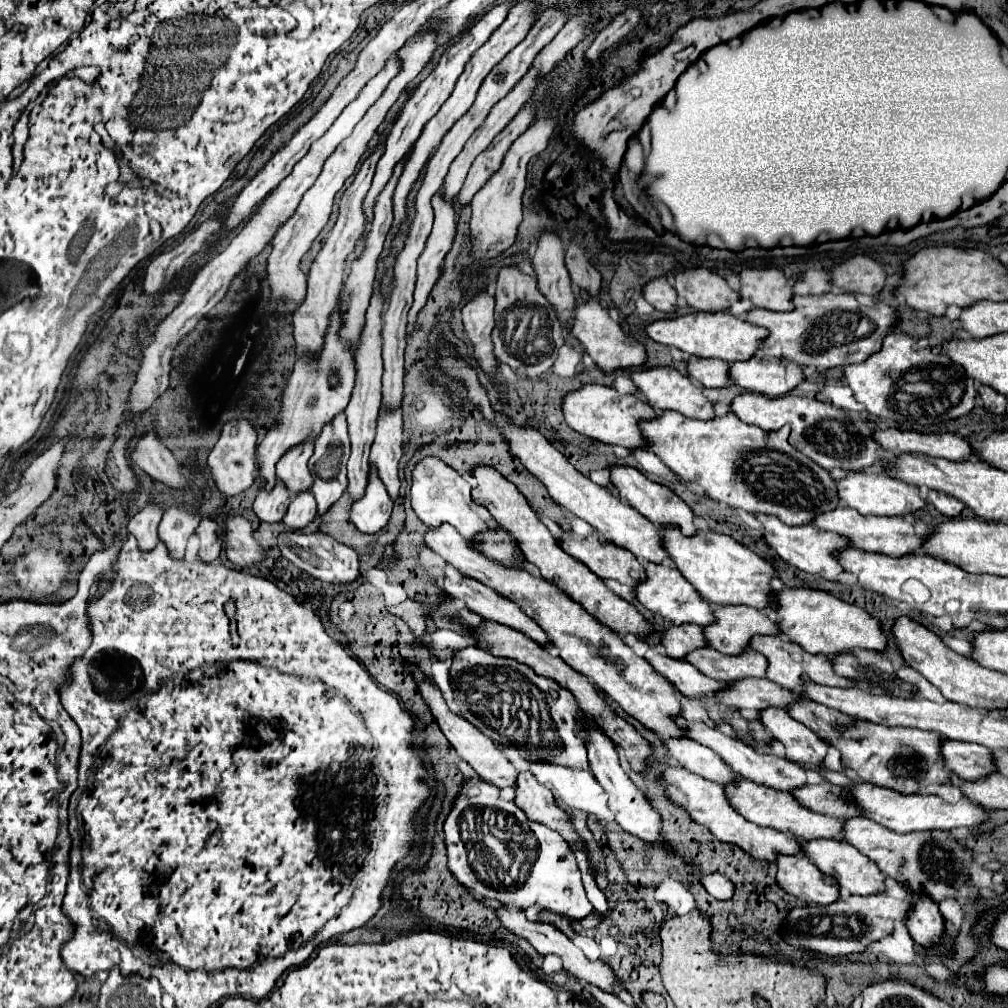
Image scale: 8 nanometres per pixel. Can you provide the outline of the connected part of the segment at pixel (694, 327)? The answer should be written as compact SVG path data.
M691 312L677 318L653 320L645 324L645 332L655 342L665 346L675 346L687 354L703 356L703 358L721 358L725 362L747 360L761 346L761 340L767 336L765 328L749 324L729 312Z

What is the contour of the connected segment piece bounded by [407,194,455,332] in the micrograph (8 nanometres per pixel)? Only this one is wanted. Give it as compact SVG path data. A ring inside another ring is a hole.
M435 194L433 210L435 210L435 224L433 230L427 238L425 250L417 260L417 286L415 286L415 302L409 312L409 328L407 332L413 330L415 316L417 312L425 306L427 296L433 288L433 284L439 278L439 266L443 264L445 254L449 252L453 238L455 238L455 208L453 202L443 202L439 194Z

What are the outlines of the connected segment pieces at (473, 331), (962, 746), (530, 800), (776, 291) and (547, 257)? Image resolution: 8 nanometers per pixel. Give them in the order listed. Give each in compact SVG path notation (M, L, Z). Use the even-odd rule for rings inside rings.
M483 288L461 310L465 330L475 346L475 358L481 364L481 368L489 374L495 374L495 366L497 366L493 354L493 342L491 342L491 330L495 326L493 306L495 306L495 298L487 292L487 288Z
M941 738L941 756L947 770L963 780L977 780L995 772L991 762L991 750L973 742Z
M531 772L519 774L515 782L515 804L527 814L527 818L537 820L549 828L555 828L573 850L585 848L585 842L573 830L565 812L555 804L551 790L541 786Z
M745 268L741 274L741 298L747 298L757 308L785 312L791 310L791 286L777 268Z
M545 230L537 240L537 250L531 262L539 280L539 290L543 290L547 300L555 306L559 320L565 324L573 318L571 312L575 308L577 298L563 258L565 250L559 234Z

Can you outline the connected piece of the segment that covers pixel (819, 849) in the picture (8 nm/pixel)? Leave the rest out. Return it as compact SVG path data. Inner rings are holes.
M815 838L815 842L803 842L799 840L799 846L803 846L803 854L815 862L815 866L819 866L819 870L827 876L833 876L849 894L873 894L875 890L883 890L885 888L885 876L879 872L879 868L875 866L875 862L871 862L865 854L859 854L859 850L855 850L851 844L847 842L835 842L831 838Z

